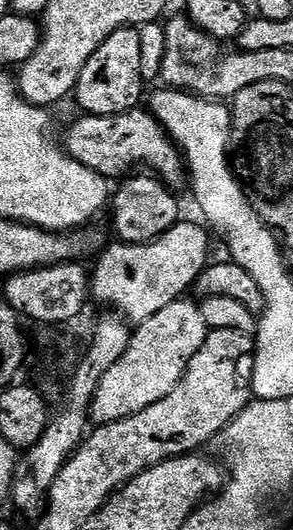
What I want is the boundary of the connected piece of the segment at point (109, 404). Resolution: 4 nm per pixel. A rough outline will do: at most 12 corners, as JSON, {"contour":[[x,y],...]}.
{"contour":[[177,299],[133,328],[90,402],[95,424],[168,397],[208,334]]}

